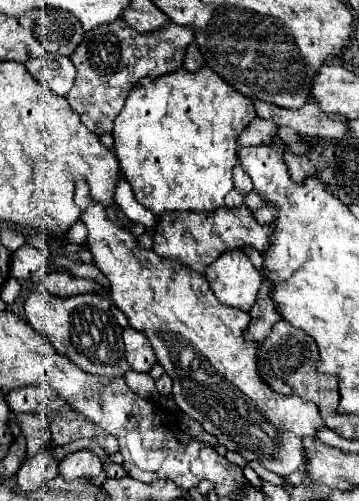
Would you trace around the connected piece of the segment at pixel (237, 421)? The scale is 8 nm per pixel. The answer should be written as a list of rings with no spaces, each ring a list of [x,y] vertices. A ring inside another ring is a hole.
[[[77,184],[75,202],[81,208],[81,220],[85,222],[89,232],[87,244],[93,254],[93,262],[111,282],[111,298],[117,308],[129,318],[129,326],[147,334],[157,362],[173,378],[173,398],[177,406],[189,418],[197,420],[205,428],[205,432],[213,434],[217,442],[227,450],[235,450],[247,460],[257,460],[263,468],[275,474],[287,476],[303,468],[307,464],[303,436],[315,436],[317,430],[325,426],[325,422],[319,416],[317,404],[305,402],[299,396],[277,394],[263,382],[257,370],[259,344],[247,342],[243,338],[249,322],[249,312],[221,304],[211,292],[205,276],[173,264],[173,260],[157,258],[155,252],[139,246],[139,242],[127,230],[123,230],[117,220],[111,220],[107,216],[103,206],[93,204],[93,200],[87,196],[87,184]]]

